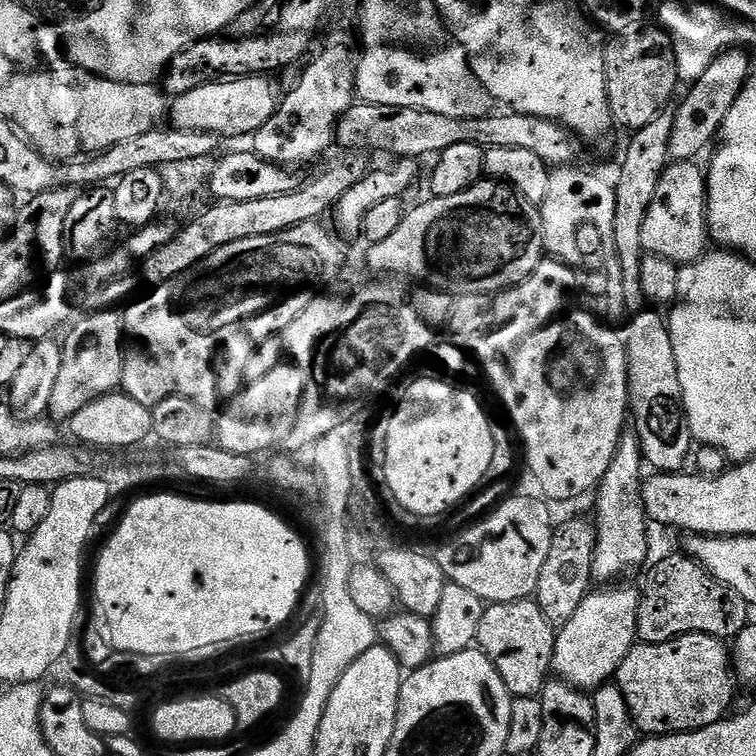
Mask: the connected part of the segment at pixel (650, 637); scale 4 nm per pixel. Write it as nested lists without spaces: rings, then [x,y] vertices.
[[[686,554],[668,556],[649,570],[642,583],[636,635],[646,644],[661,644],[691,632],[735,638],[750,623],[748,612],[750,605],[737,592],[719,584],[697,560]]]

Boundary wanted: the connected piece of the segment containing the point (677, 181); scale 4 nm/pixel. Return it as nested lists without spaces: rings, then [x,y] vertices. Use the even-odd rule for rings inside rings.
[[[672,160],[662,178],[658,178],[658,191],[642,225],[642,246],[647,255],[661,256],[671,264],[683,266],[709,251],[708,182],[705,169],[698,165],[696,160]]]

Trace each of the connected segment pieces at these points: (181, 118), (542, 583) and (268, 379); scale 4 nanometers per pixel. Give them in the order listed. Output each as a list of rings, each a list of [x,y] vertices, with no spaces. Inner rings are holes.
[[[261,74],[225,78],[210,82],[206,86],[194,86],[194,90],[186,90],[186,94],[171,101],[166,113],[167,119],[173,128],[213,132],[218,138],[251,137],[280,107],[281,89],[276,89],[268,80],[271,79]]]
[[[588,518],[568,520],[565,524],[555,525],[550,542],[550,554],[546,554],[542,574],[538,574],[538,586],[534,599],[542,610],[542,614],[546,614],[546,618],[557,630],[564,628],[566,622],[574,618],[578,606],[582,606],[582,602],[588,597],[593,587],[591,566],[594,563],[595,534],[593,521]]]
[[[285,362],[279,364],[274,370],[270,370],[270,374],[266,374],[259,382],[245,384],[240,393],[223,405],[219,413],[221,416],[218,416],[216,420],[215,443],[222,450],[230,450],[230,454],[242,454],[253,458],[259,457],[259,452],[264,452],[267,448],[274,447],[275,444],[283,445],[284,439],[288,437],[296,424],[308,378],[309,373],[301,365]]]

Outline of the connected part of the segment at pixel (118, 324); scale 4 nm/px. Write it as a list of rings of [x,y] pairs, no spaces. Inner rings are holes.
[[[96,310],[93,316],[77,319],[75,323],[67,329],[68,337],[63,337],[62,347],[64,357],[62,358],[62,370],[58,373],[56,385],[54,385],[54,395],[50,398],[48,416],[56,422],[66,422],[82,406],[94,402],[94,398],[102,398],[117,391],[122,385],[122,374],[124,373],[124,354],[126,351],[126,333],[121,313],[116,310]]]

